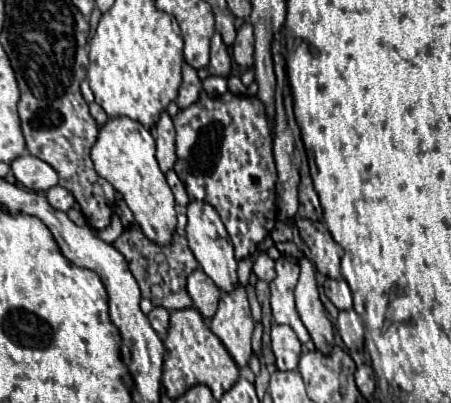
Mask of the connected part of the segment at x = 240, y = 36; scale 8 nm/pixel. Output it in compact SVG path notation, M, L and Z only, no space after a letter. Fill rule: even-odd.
M245 23L239 31L237 31L237 39L231 47L233 57L237 61L237 65L241 65L243 69L253 67L253 55L255 55L255 45L253 45L253 27L249 23Z

